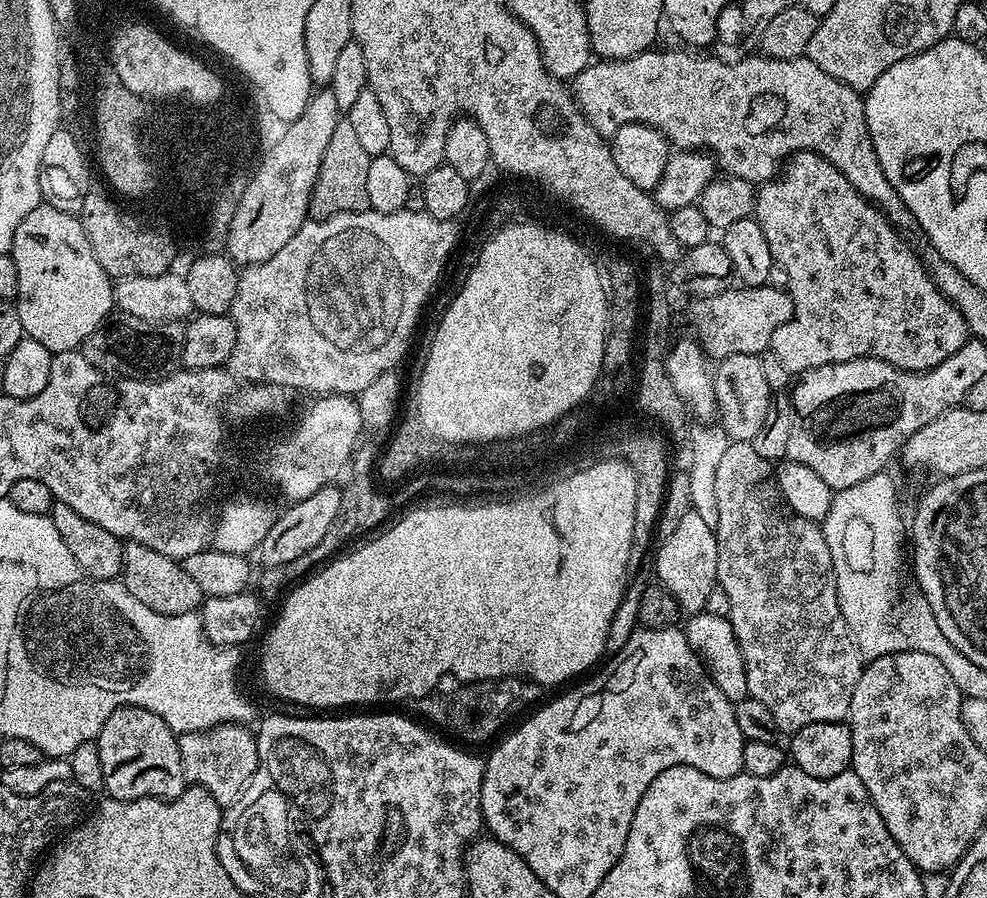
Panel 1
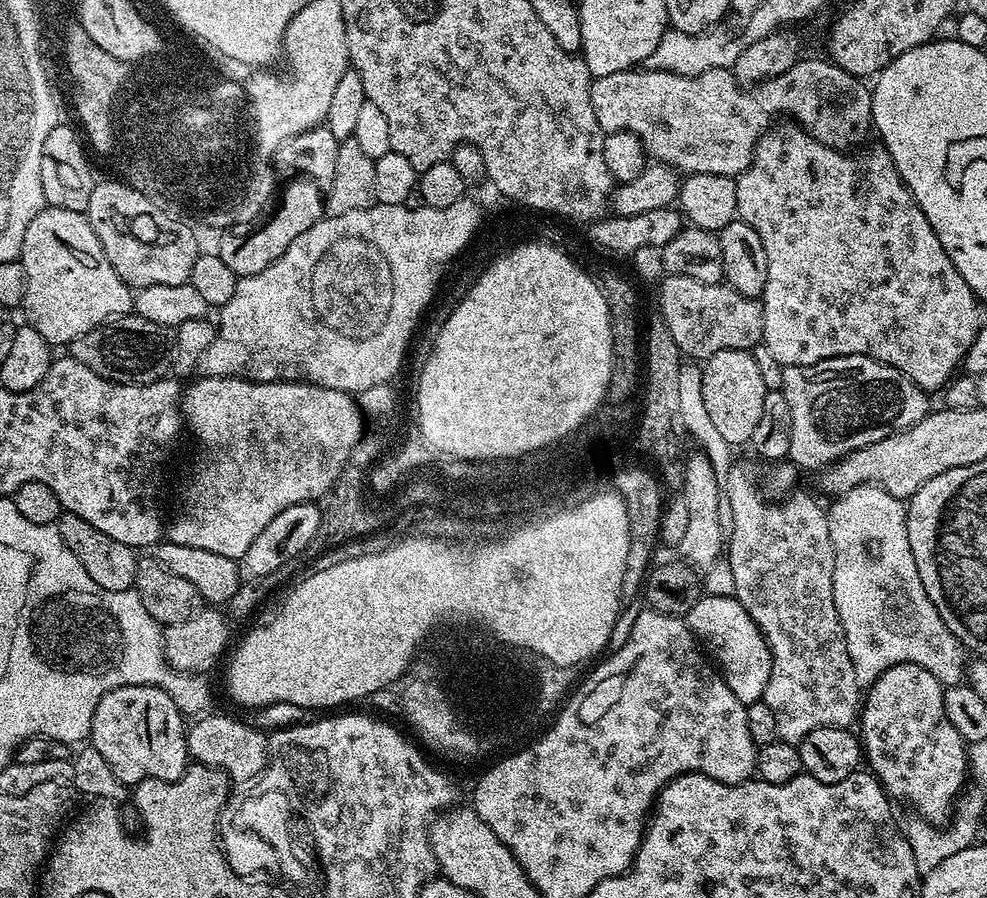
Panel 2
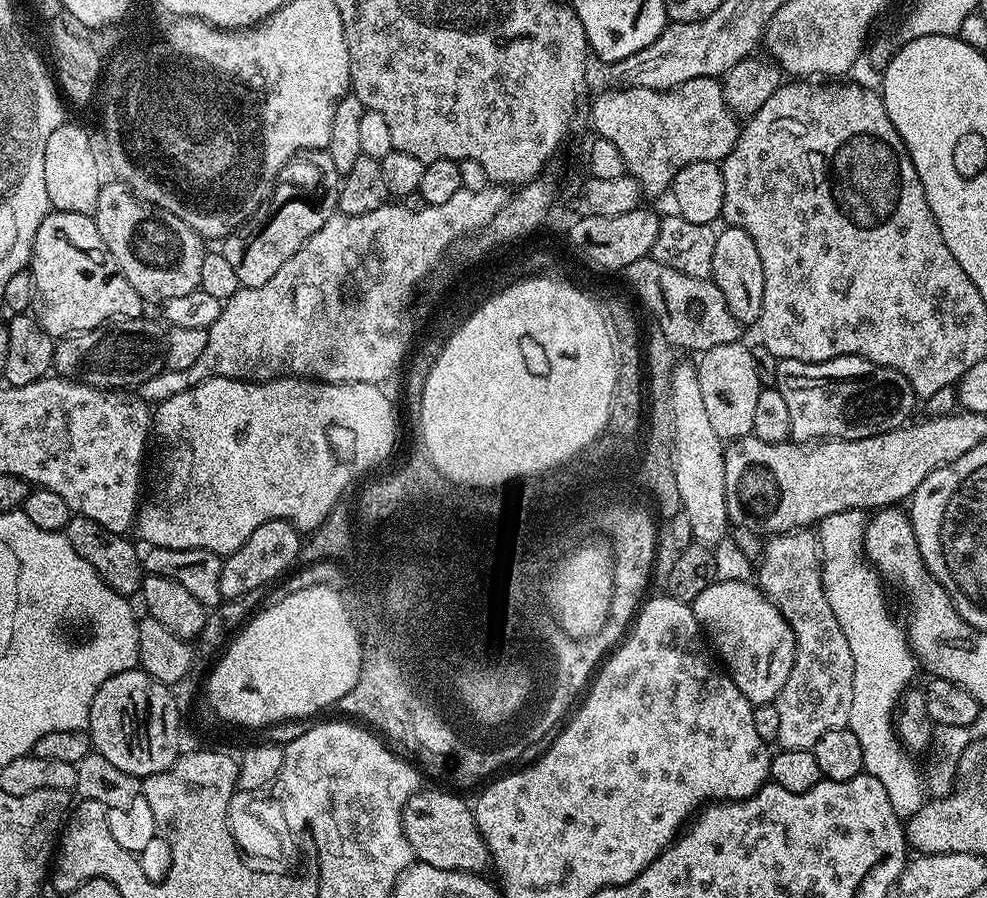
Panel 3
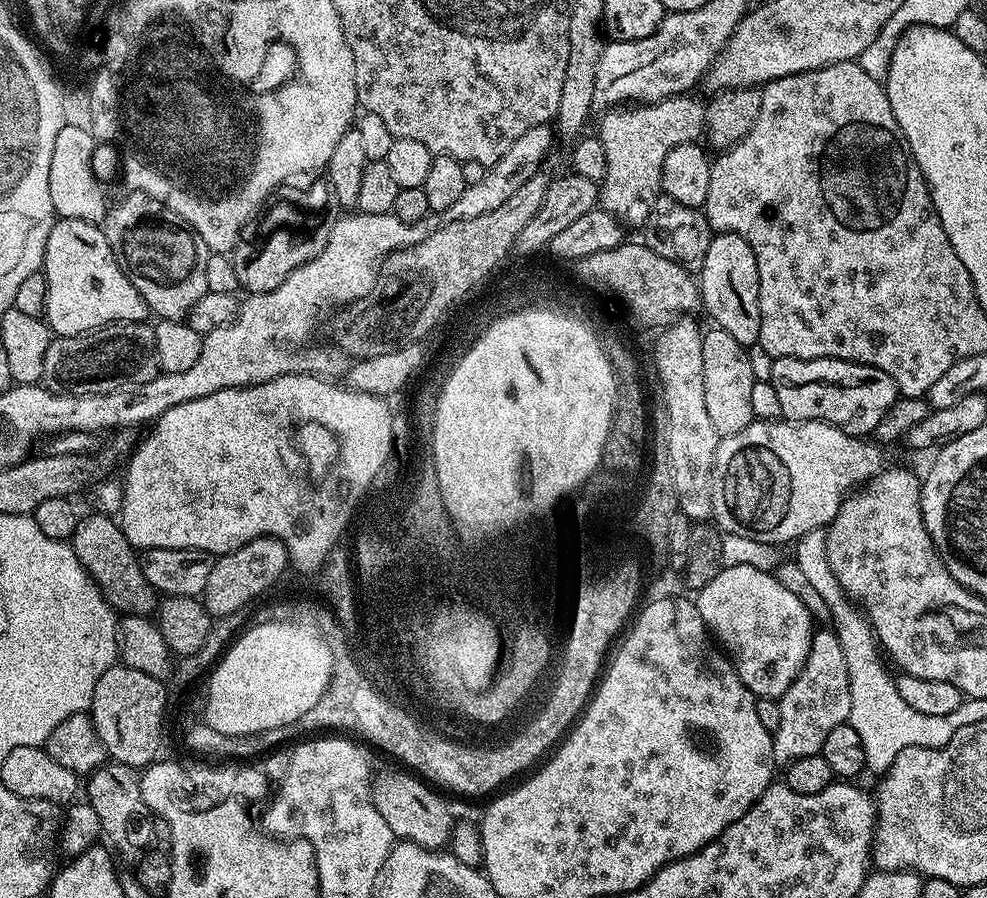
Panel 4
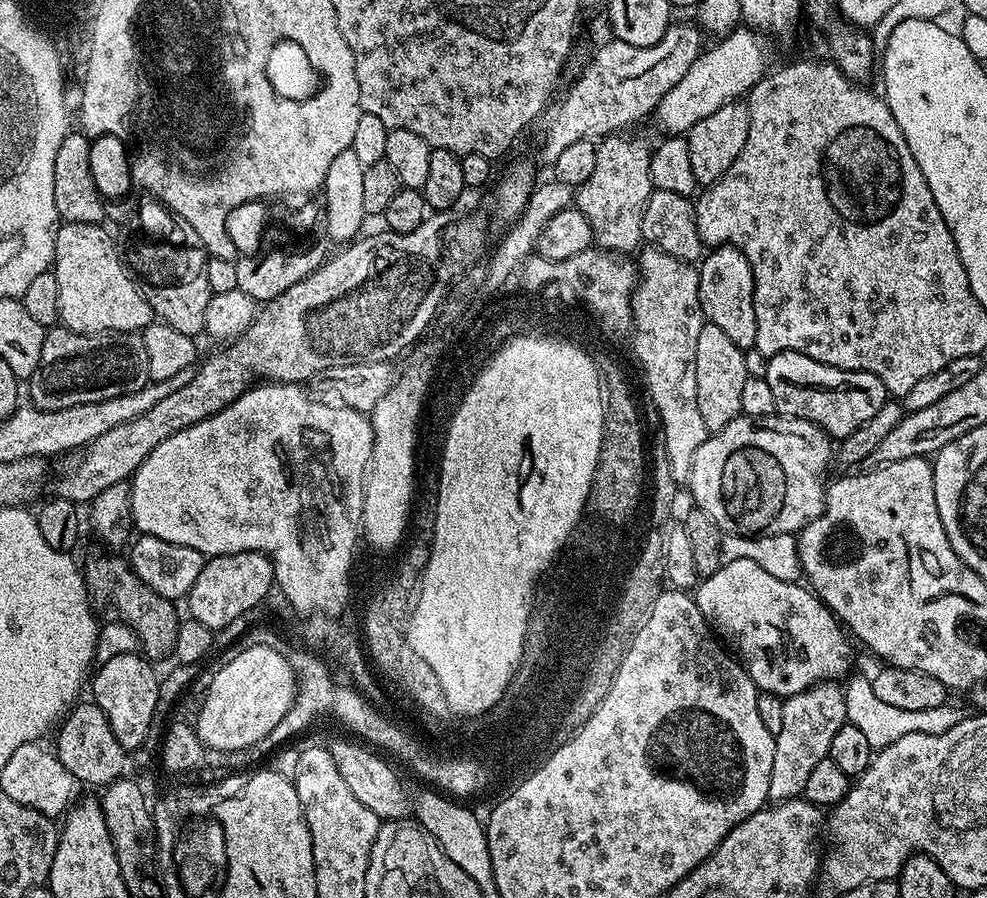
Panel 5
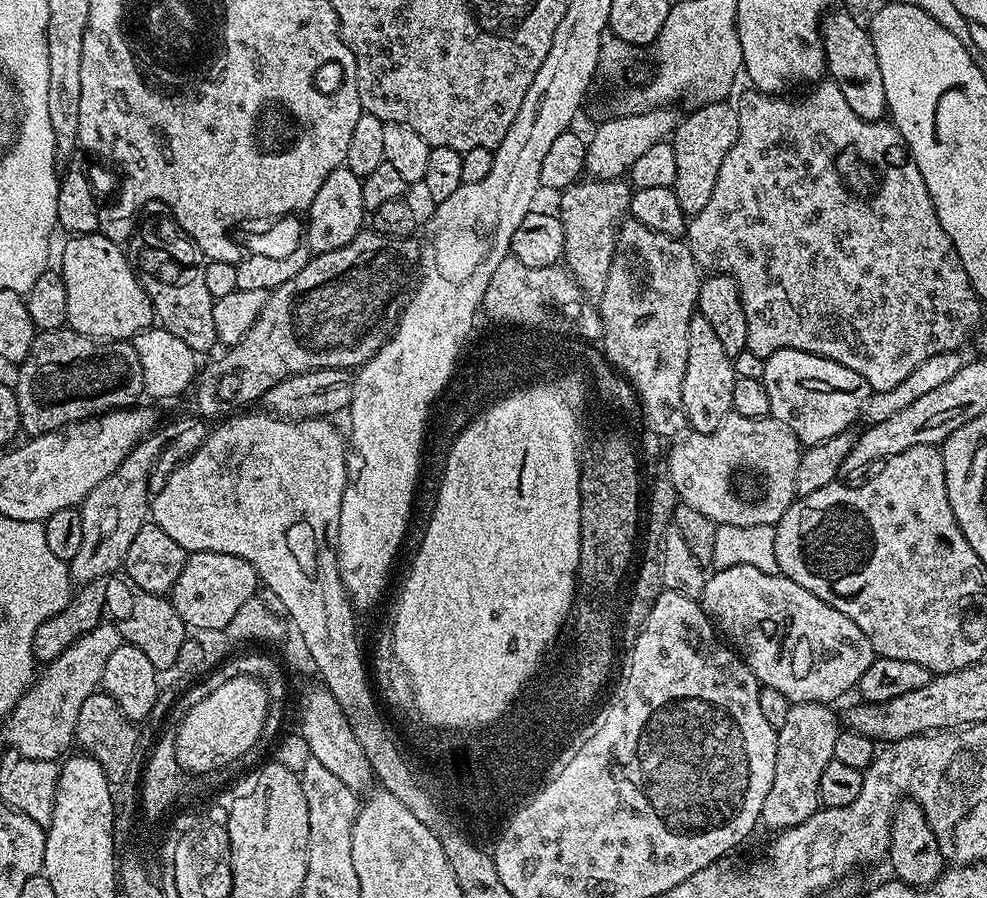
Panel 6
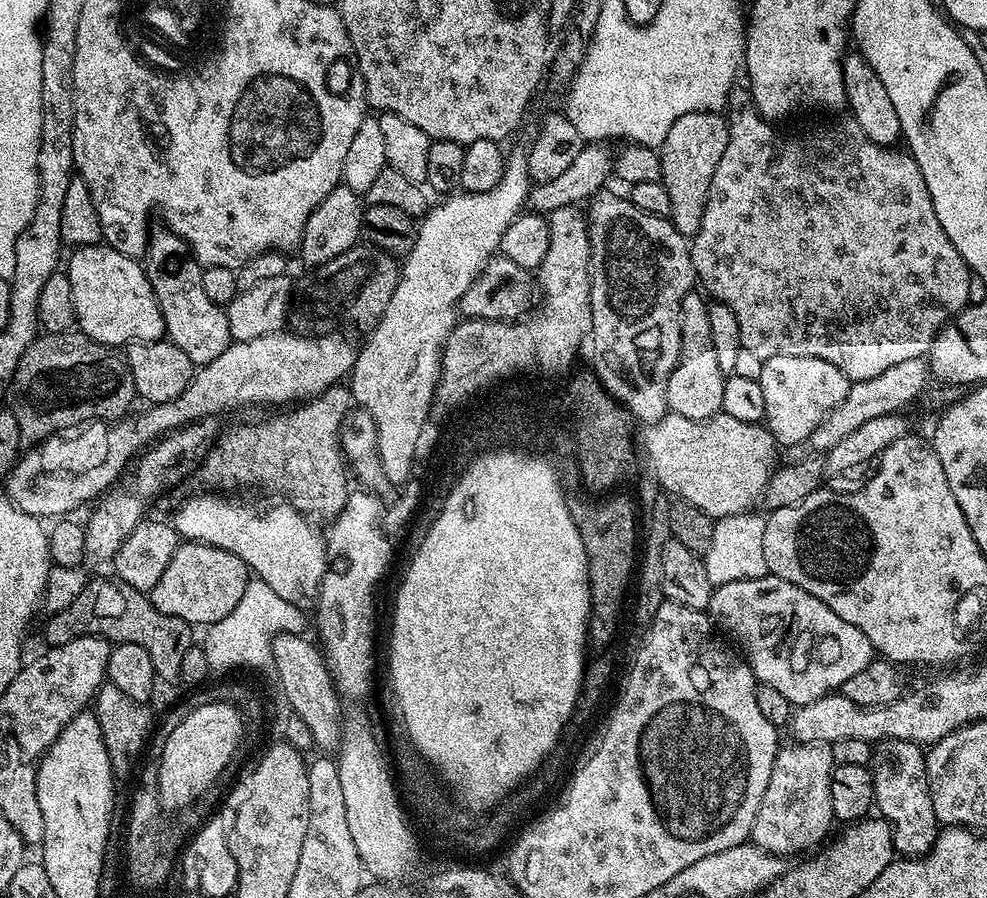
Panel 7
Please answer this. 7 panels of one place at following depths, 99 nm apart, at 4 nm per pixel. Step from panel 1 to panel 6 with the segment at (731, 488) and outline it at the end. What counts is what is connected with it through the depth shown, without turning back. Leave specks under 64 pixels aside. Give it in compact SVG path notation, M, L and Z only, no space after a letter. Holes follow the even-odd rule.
M793 704L786 722L776 734L776 761L774 782L770 794L762 802L760 824L763 827L783 830L797 828L806 818L819 812L822 805L818 794L818 782L822 782L822 770L832 761L834 738L838 731L833 709L826 704Z

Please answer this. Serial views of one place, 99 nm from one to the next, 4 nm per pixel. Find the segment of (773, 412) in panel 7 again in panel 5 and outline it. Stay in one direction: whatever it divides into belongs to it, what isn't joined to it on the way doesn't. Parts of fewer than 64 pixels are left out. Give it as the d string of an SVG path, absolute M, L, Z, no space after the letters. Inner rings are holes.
M779 352L768 357L764 380L770 382L779 415L814 422L836 442L870 422L890 399L886 386L882 386L882 378L869 372L847 372L797 352Z

